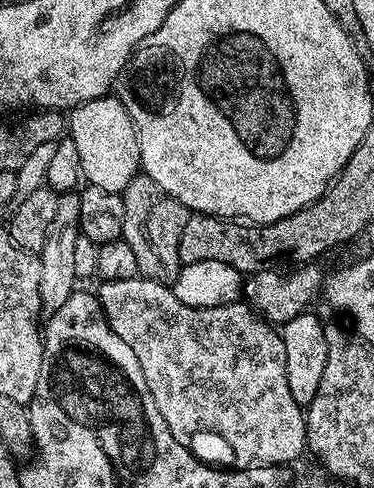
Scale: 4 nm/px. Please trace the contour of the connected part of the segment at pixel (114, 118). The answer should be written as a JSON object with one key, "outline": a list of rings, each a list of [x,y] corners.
{"outline":[[[113,94],[101,95],[87,103],[73,108],[68,115],[68,135],[76,143],[80,155],[81,178],[91,187],[108,189],[108,193],[121,193],[140,171],[140,145],[138,134],[134,128],[132,117],[128,117],[128,109]]]}

